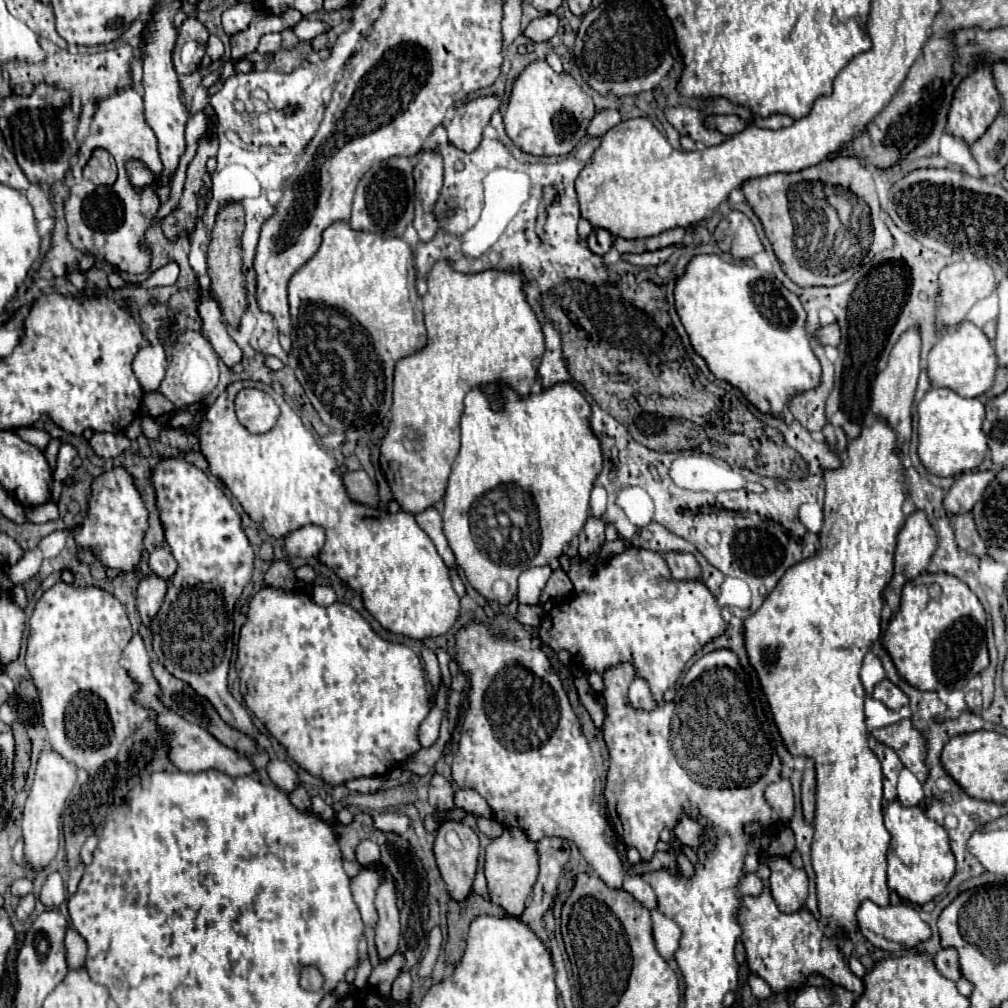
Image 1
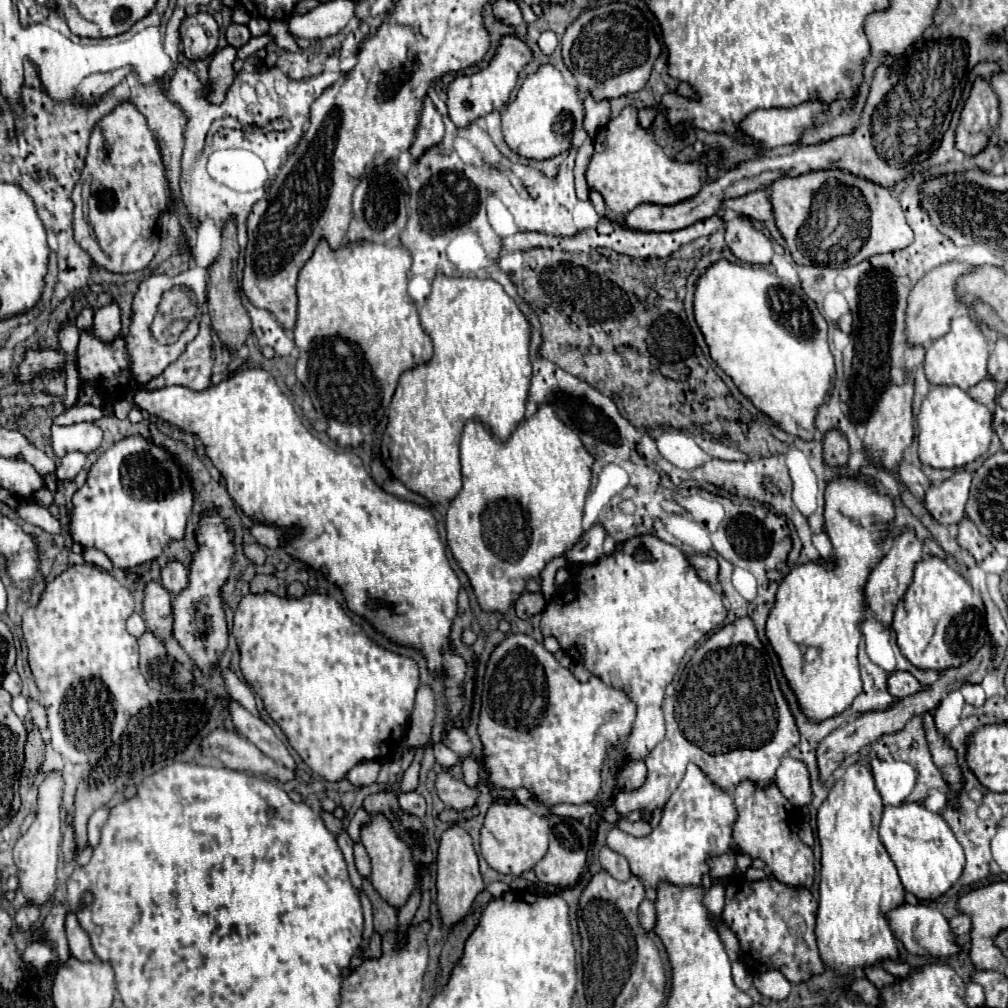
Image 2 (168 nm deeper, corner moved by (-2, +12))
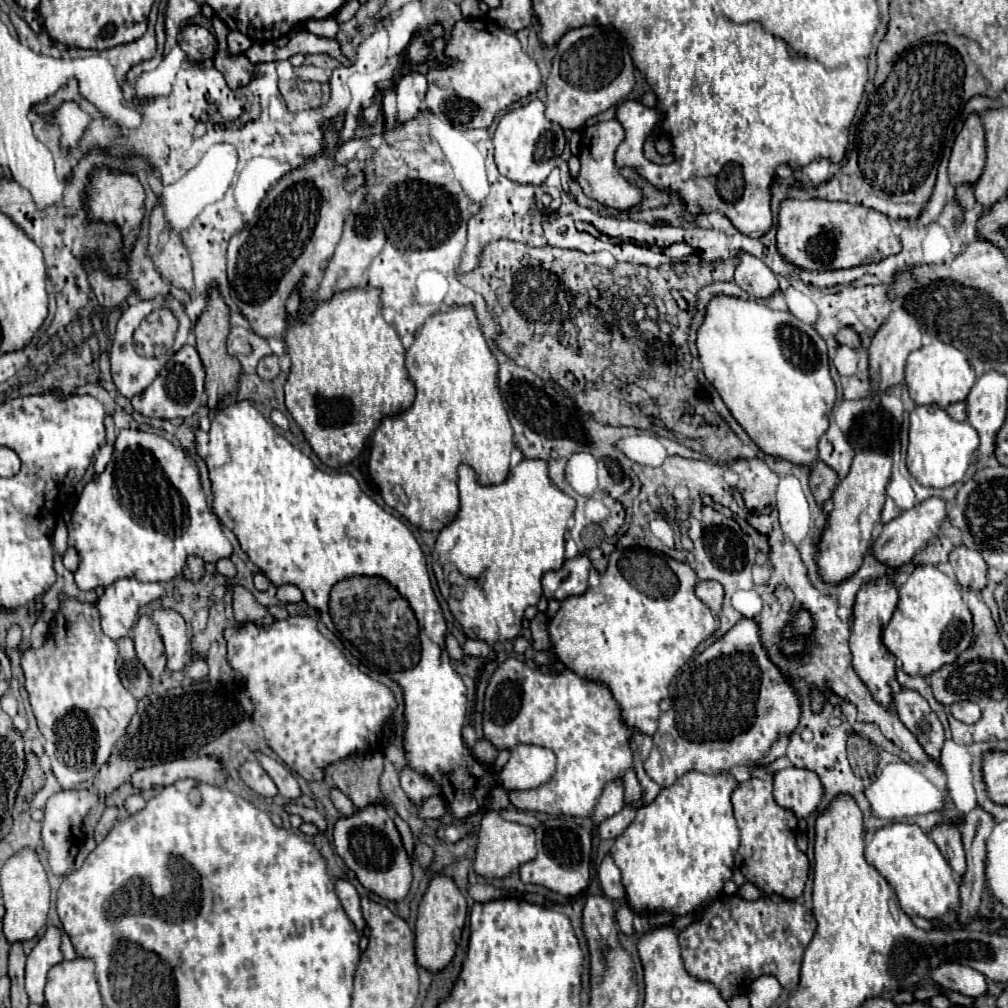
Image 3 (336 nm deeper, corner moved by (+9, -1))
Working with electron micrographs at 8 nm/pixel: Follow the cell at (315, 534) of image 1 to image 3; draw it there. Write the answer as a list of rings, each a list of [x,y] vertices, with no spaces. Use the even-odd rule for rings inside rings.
[[[121,429],[115,439],[111,461],[99,477],[83,487],[83,495],[79,495],[71,515],[69,547],[75,547],[81,559],[75,571],[75,583],[83,591],[95,589],[97,585],[107,587],[121,577],[165,583],[181,571],[181,567],[177,567],[177,545],[181,545],[187,555],[199,555],[211,563],[231,557],[233,553],[233,545],[221,531],[217,515],[205,501],[197,467],[189,461],[187,453],[159,435]]]

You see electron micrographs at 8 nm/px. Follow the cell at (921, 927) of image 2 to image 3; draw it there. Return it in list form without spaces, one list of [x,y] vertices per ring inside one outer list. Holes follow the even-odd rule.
[[[943,963],[939,967],[933,967],[933,969],[929,969],[927,977],[931,981],[935,981],[937,985],[941,985],[943,989],[959,991],[969,997],[983,995],[987,989],[985,977],[981,973],[977,973],[975,969],[965,967],[961,963]]]

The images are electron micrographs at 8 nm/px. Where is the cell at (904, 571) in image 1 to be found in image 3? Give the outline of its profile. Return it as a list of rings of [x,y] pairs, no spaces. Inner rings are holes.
[[[879,577],[879,579],[871,579],[861,585],[861,591],[857,593],[855,605],[853,605],[855,621],[851,627],[851,641],[849,641],[851,653],[853,653],[853,667],[881,705],[891,705],[889,679],[895,677],[895,657],[883,645],[881,631],[889,623],[889,619],[897,607],[897,601],[899,601],[899,591],[893,585],[893,579]]]

